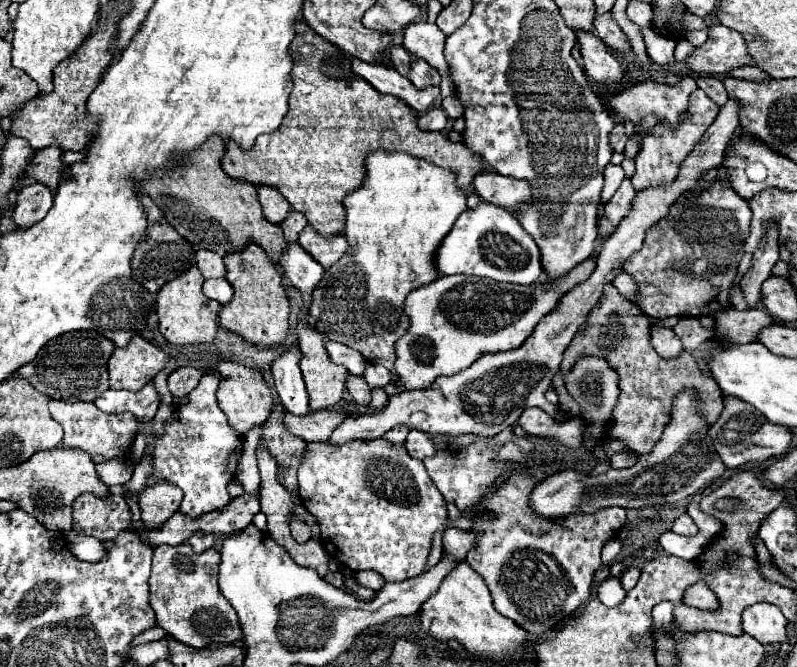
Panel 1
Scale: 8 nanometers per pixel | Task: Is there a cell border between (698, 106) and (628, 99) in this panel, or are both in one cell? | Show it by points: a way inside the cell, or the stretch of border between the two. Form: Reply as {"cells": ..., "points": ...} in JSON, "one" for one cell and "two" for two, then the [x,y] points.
{"cells":"two","points":[[640,136],[646,134],[663,118],[666,118],[672,126],[676,126],[679,116],[688,110],[689,96],[698,87]]}

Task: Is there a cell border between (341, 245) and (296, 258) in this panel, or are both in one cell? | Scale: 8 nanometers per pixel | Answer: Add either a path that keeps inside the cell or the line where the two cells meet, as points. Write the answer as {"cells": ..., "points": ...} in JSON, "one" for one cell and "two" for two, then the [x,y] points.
{"cells":"two","points":[[298,242],[300,247],[303,247],[303,250],[308,252],[313,257],[313,260],[316,260],[326,271]]}

